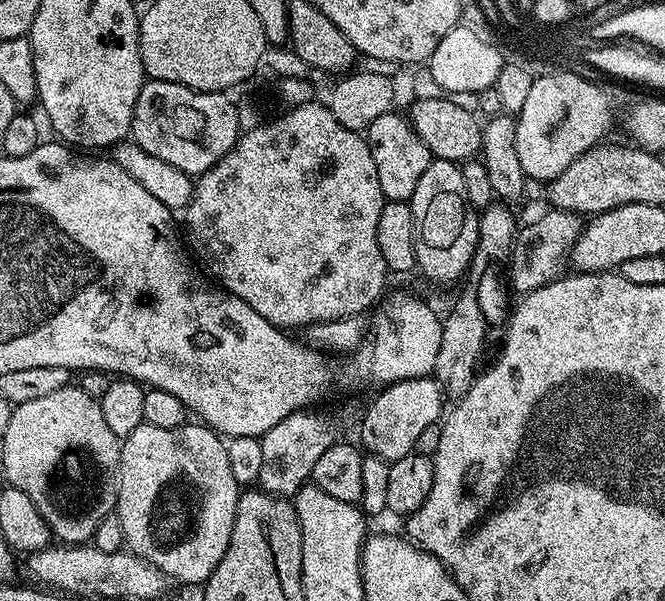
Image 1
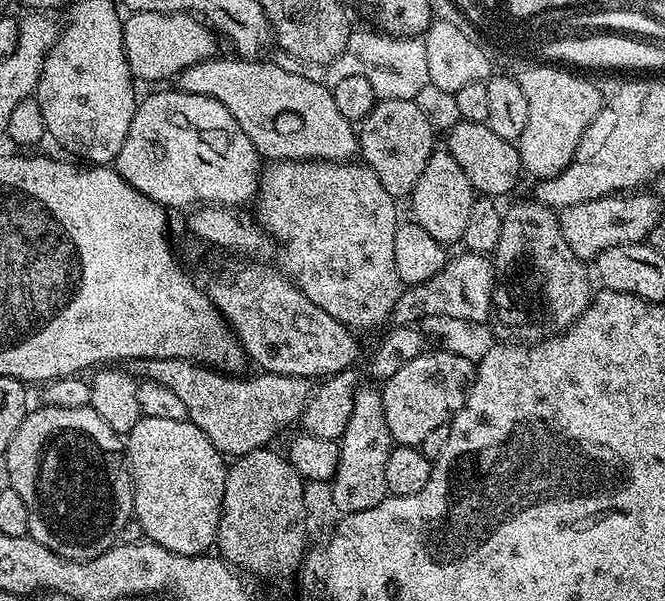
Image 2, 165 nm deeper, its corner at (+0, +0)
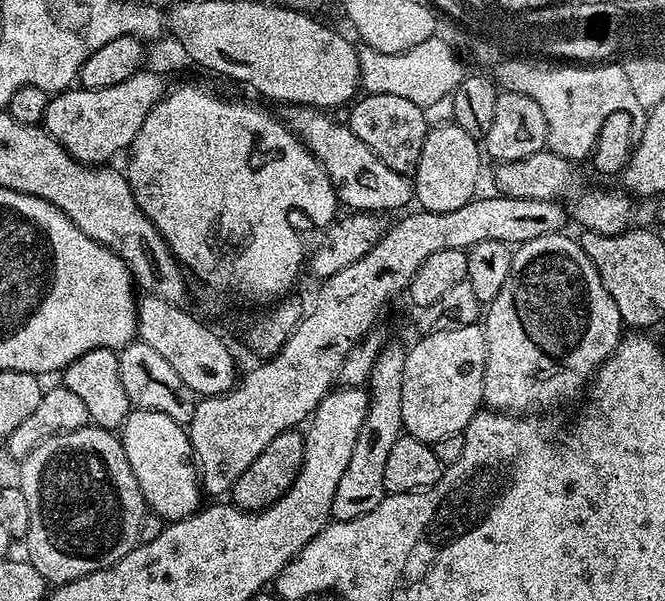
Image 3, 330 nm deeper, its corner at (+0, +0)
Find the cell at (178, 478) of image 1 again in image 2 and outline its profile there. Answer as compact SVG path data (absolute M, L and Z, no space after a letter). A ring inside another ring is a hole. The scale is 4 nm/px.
M141 416L138 426L134 426L134 430L130 430L126 437L126 463L132 478L132 510L134 520L135 523L140 523L140 528L144 531L143 535L151 540L153 544L162 546L174 554L198 556L207 553L216 543L220 515L222 514L222 494L226 490L226 478L228 477L229 470L229 465L226 463L225 457L221 456L220 451L212 445L210 438L206 438L206 434L202 434L202 430L198 430L198 426L194 426L188 420Z

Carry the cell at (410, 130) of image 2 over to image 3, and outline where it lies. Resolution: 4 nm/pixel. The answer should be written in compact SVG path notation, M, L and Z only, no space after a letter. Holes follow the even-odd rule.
M367 93L351 105L350 111L346 123L352 132L358 134L358 138L362 138L362 142L366 142L390 170L411 177L418 166L418 158L422 158L422 142L426 142L430 127L423 107L395 94Z

